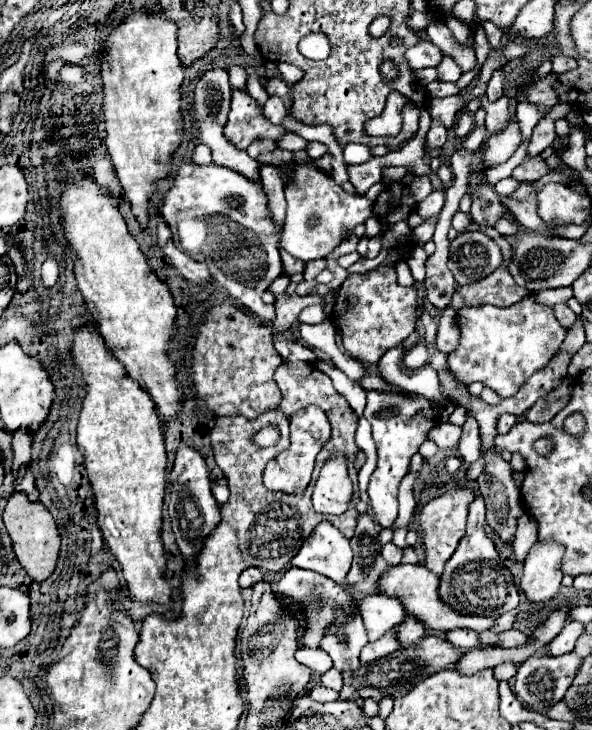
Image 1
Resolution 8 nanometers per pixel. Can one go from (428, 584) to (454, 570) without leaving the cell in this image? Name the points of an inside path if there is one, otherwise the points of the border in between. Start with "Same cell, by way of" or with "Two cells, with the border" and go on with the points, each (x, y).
Two cells, with the border (439, 575), (439, 595), (440, 600), (443, 600), (444, 604), (451, 606), (453, 609), (455, 609), (456, 612), (463, 613), (463, 615), (496, 618)

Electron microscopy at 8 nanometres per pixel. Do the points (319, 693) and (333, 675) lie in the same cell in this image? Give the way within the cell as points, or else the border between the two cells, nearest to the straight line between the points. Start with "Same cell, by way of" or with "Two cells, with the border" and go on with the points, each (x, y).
Two cells, with the border (320, 684), (326, 688), (331, 688), (332, 690), (339, 692)

